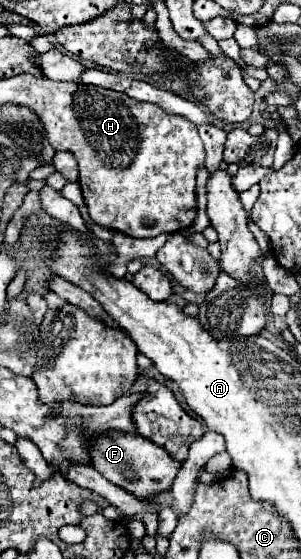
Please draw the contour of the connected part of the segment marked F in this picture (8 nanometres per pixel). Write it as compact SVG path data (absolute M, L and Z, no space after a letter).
M107 432L91 444L91 464L99 470L109 482L125 488L137 498L151 498L159 492L171 488L181 464L173 460L161 446L149 442L141 434L123 434Z

